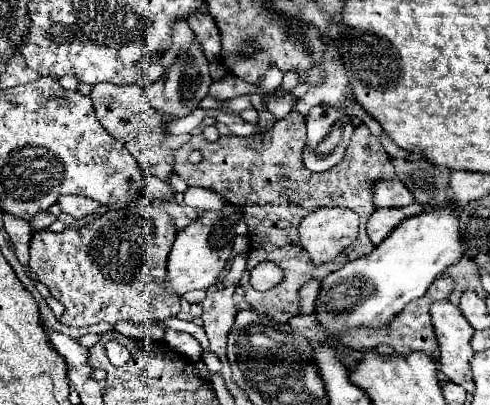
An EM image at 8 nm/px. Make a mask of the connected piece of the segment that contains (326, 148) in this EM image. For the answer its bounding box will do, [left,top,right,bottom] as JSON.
[303,106,353,172]

